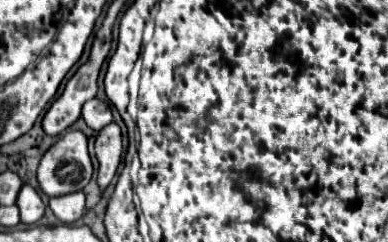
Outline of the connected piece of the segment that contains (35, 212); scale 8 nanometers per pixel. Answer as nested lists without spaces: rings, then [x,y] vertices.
[[[22,185],[16,207],[20,209],[20,221],[26,225],[34,225],[44,215],[46,209],[40,195],[30,185]]]

